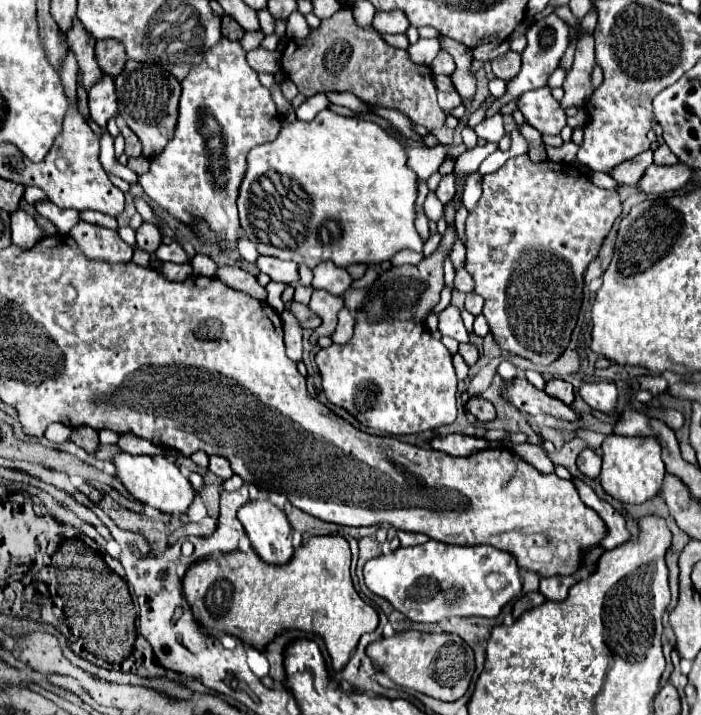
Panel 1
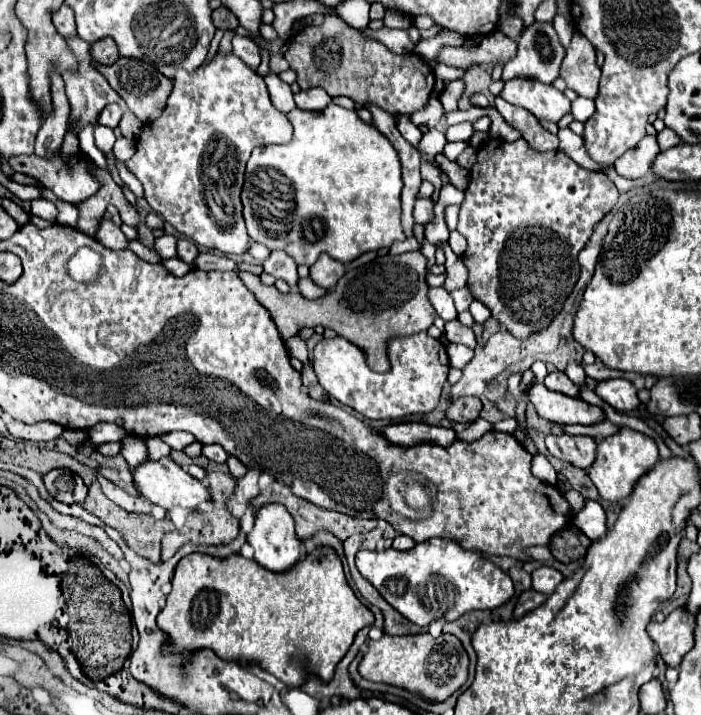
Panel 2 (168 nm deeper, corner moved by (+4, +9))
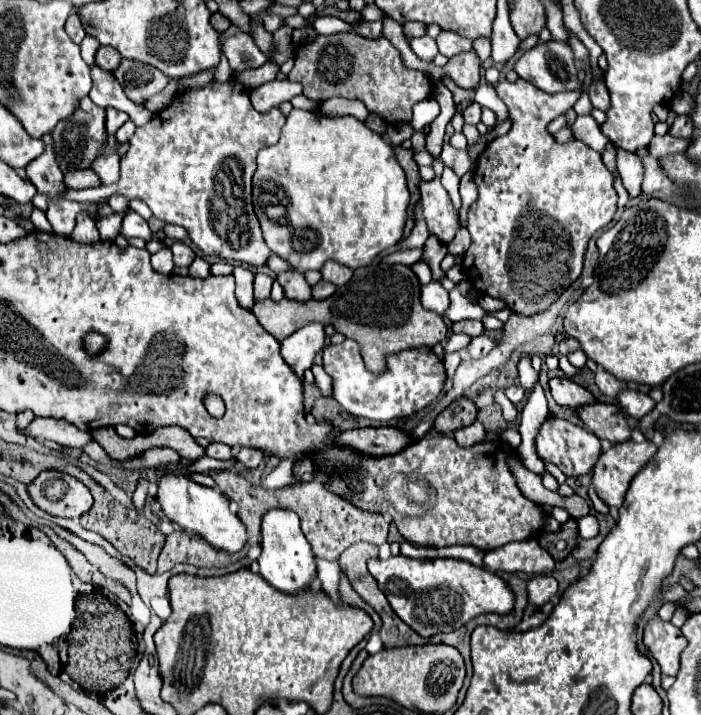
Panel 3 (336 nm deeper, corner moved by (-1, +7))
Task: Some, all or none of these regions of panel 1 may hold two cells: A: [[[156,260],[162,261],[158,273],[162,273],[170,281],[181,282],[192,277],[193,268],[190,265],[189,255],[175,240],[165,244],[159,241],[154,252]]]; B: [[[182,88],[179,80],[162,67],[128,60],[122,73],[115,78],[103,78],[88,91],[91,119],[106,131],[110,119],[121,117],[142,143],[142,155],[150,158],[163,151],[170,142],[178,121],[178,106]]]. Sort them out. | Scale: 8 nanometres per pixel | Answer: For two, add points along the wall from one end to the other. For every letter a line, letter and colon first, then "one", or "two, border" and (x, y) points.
A: two, border (162, 262), (169, 261), (189, 264)
B: two, border (114, 78), (113, 86), (117, 116)

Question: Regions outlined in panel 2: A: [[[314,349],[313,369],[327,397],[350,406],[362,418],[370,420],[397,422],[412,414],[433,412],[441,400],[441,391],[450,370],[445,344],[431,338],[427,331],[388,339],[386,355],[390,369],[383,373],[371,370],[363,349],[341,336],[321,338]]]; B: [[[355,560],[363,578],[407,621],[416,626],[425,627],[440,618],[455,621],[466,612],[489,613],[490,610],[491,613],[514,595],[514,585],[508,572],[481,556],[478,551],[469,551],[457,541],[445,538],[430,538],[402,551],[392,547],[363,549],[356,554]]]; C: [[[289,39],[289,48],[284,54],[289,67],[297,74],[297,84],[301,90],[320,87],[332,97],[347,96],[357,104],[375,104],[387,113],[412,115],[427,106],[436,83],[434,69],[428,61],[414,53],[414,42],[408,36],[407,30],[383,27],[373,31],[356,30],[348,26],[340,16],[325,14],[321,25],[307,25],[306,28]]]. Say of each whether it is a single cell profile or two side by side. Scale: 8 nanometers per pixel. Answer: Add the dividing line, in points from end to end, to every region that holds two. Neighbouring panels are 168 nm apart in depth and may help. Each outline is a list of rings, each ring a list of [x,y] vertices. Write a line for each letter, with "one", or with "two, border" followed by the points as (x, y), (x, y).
A: one
B: one
C: two, border (361, 31), (367, 36), (378, 39), (395, 53), (413, 53)

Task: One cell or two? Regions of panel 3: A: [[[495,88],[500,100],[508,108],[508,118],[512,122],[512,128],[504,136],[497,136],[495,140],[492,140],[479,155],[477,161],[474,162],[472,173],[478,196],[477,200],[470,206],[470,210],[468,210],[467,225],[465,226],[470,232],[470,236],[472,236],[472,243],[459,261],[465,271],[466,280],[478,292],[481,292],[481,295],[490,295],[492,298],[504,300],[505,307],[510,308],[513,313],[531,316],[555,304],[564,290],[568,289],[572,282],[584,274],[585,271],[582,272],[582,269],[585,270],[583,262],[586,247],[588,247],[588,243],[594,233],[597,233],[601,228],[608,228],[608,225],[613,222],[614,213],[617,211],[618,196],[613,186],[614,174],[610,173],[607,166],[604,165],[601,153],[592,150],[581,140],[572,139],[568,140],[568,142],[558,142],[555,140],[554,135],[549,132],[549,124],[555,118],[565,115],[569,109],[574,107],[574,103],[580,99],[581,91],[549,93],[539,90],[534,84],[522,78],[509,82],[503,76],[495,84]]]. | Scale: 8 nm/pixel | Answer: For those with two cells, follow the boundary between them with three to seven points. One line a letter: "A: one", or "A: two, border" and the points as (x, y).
A: one

